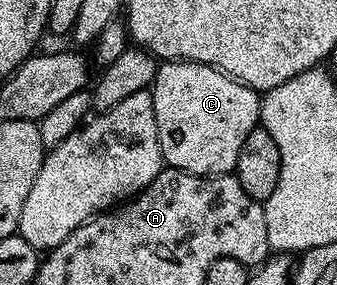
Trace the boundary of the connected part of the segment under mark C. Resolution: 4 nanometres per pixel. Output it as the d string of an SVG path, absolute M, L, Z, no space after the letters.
M162 61L152 92L162 160L169 168L201 177L220 177L237 170L244 139L260 125L260 97L255 90L213 65Z

